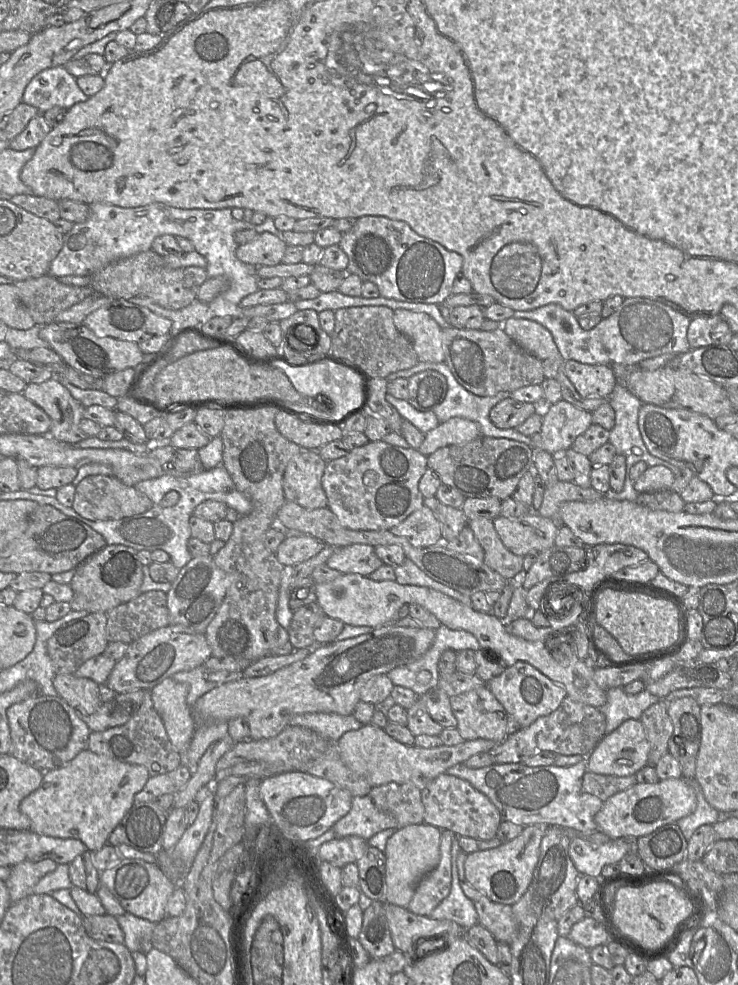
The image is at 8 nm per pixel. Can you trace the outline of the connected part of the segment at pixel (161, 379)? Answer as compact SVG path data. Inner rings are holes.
M228 347L197 351L186 355L162 369L154 380L153 403L171 408L191 401L210 399L238 402L262 396L278 398L286 404L302 401L288 377L274 366L252 366Z

